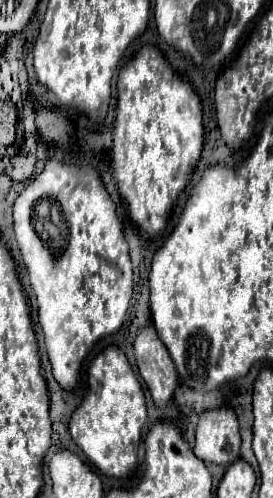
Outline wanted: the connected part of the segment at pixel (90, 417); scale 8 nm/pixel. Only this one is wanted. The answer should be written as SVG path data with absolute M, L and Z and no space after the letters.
M117 346L105 348L87 368L87 390L69 424L75 444L105 476L123 478L137 466L137 452L141 446L141 430L145 420L145 396L127 362L127 356Z

